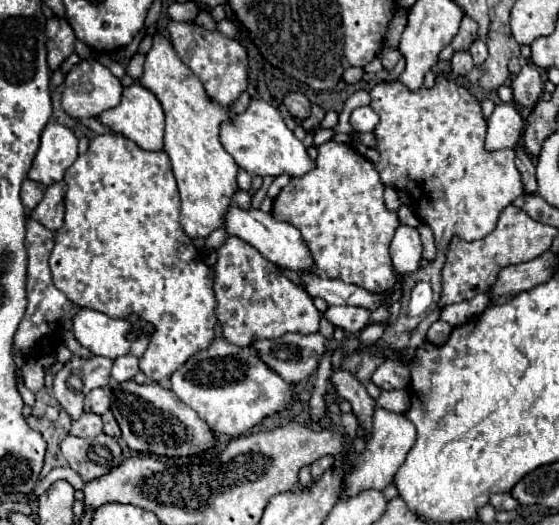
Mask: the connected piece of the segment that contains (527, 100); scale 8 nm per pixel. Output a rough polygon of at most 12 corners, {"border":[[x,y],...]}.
{"border":[[525,64],[513,80],[517,104],[533,108],[543,94],[539,68]]}

